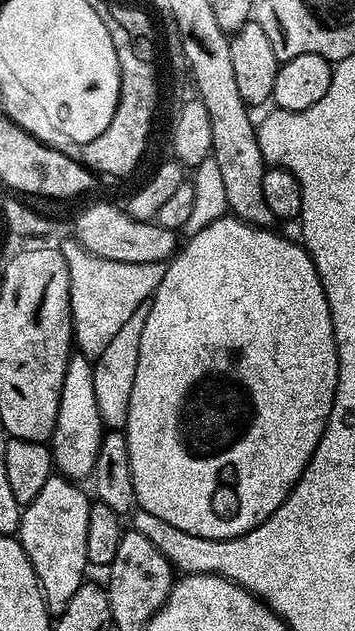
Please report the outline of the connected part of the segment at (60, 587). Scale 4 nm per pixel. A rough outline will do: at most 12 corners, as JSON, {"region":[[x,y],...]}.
{"region":[[54,474],[23,505],[20,545],[49,613],[86,583],[90,496]]}

